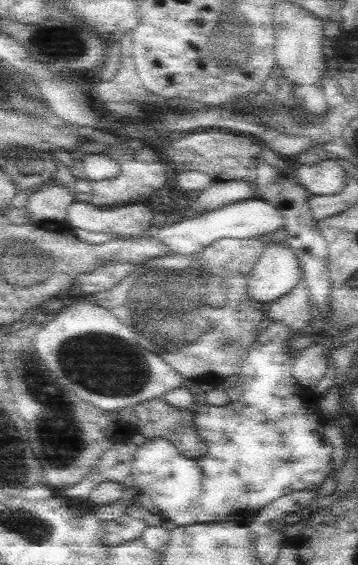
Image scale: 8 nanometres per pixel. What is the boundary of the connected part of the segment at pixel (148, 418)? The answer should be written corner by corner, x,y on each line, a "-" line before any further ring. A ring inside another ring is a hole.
164,396
135,405
137,428
146,439
167,438
180,453
197,459
207,449
194,423
194,408
178,409
170,406

